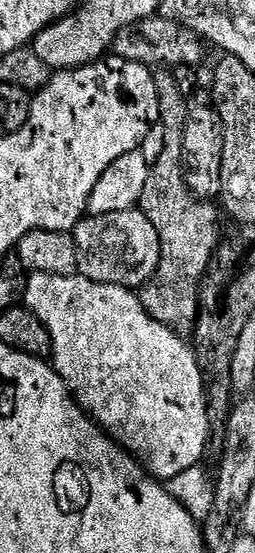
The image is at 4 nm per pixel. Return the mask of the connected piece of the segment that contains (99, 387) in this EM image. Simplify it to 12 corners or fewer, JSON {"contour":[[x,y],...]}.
{"contour":[[32,273],[81,410],[154,479],[206,458],[192,346],[130,288]]}

